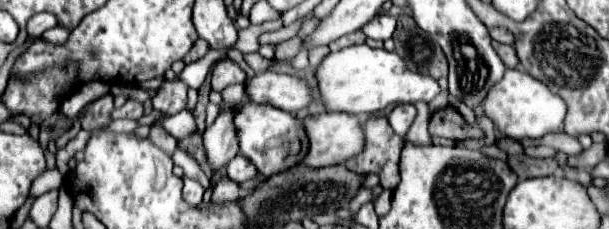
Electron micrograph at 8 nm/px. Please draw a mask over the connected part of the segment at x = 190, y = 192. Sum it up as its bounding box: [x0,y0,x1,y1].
[183,178,203,206]

